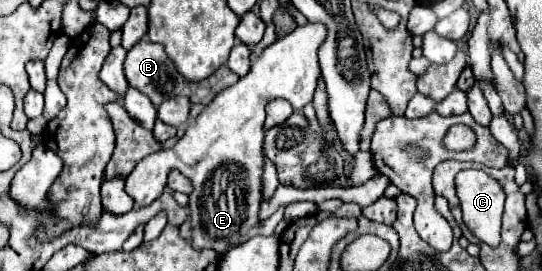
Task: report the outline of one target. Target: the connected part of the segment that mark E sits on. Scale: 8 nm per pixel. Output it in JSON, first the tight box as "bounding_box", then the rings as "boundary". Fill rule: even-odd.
{"bounding_box":[126,23,326,253],"boundary":[[[306,23],[266,47],[252,63],[248,75],[220,91],[174,147],[152,153],[134,167],[134,171],[126,177],[126,191],[134,203],[144,207],[158,199],[166,187],[170,171],[178,169],[194,185],[188,205],[194,247],[222,253],[230,245],[238,243],[242,235],[258,225],[258,207],[262,201],[260,175],[264,159],[264,107],[268,101],[282,97],[300,111],[312,101],[320,81],[318,49],[324,39],[326,25]]]}

